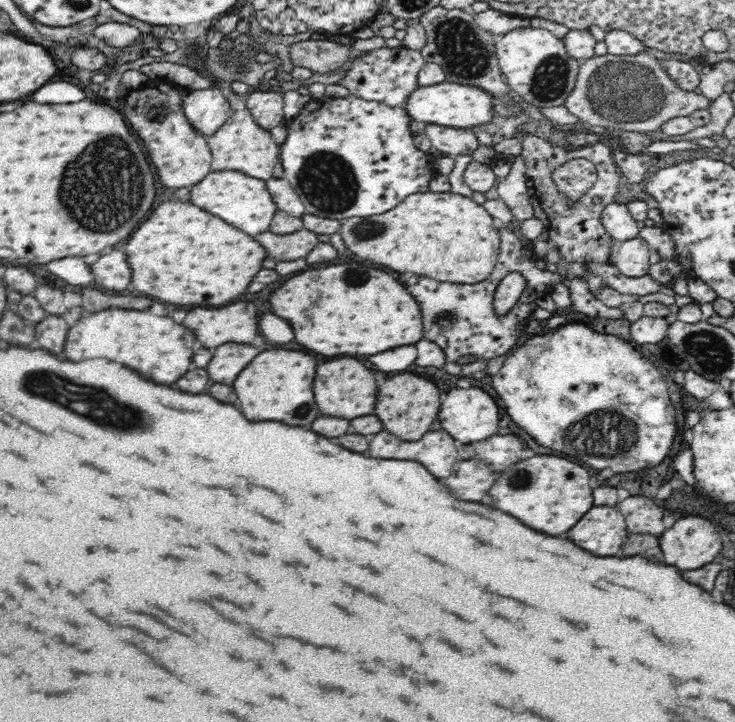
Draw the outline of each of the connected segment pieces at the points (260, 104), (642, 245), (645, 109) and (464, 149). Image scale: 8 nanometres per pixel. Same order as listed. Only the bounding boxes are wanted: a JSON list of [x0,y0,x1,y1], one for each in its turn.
[[246,91,285,130],[614,236,651,278],[564,53,714,132],[425,123,480,157]]

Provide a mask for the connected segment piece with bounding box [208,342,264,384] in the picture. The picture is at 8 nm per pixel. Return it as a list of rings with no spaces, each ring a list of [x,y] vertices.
[[[222,344],[214,350],[214,358],[208,364],[208,374],[214,382],[232,384],[236,376],[248,366],[248,362],[258,356],[264,348],[256,348],[250,344]]]

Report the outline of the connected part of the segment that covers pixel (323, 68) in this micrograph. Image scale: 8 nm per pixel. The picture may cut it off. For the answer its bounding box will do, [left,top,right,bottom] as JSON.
[290,39,356,74]

